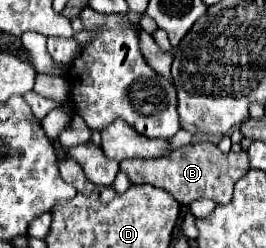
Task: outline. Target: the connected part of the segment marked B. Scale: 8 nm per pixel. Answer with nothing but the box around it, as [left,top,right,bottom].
[120,143,248,207]

